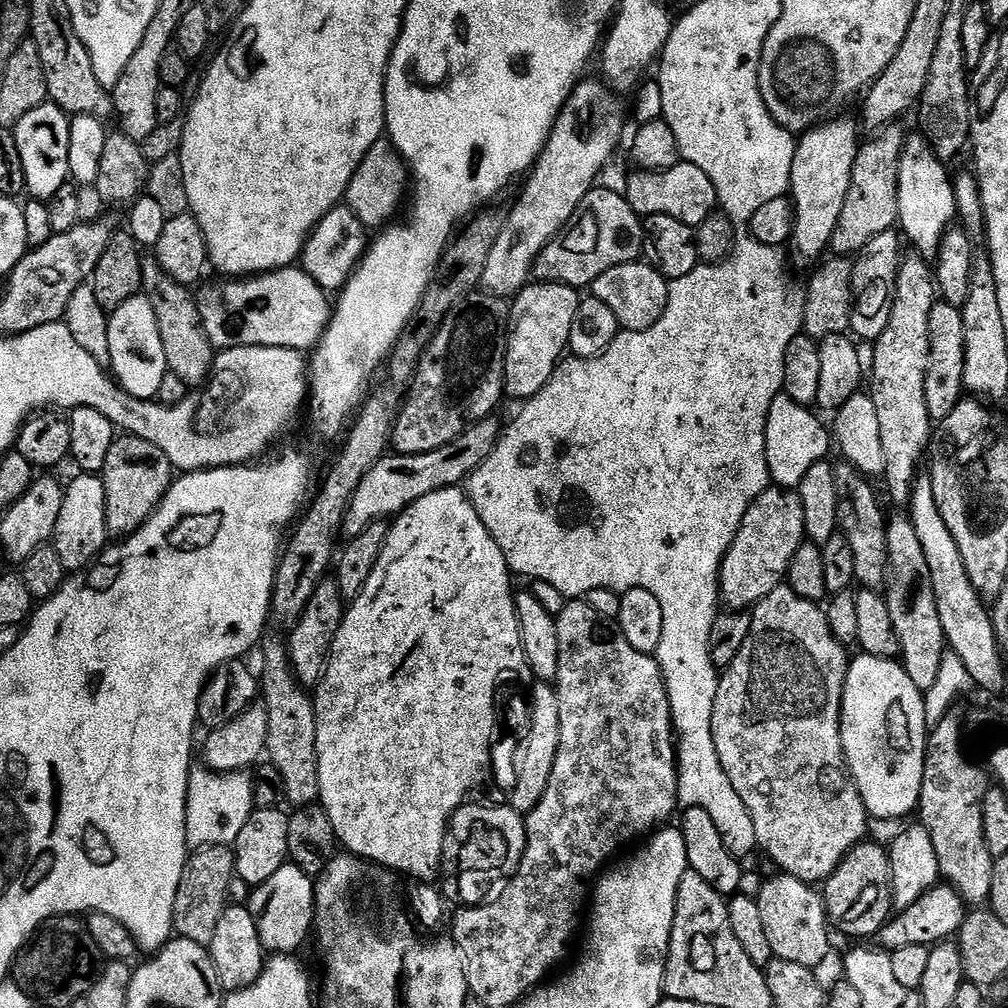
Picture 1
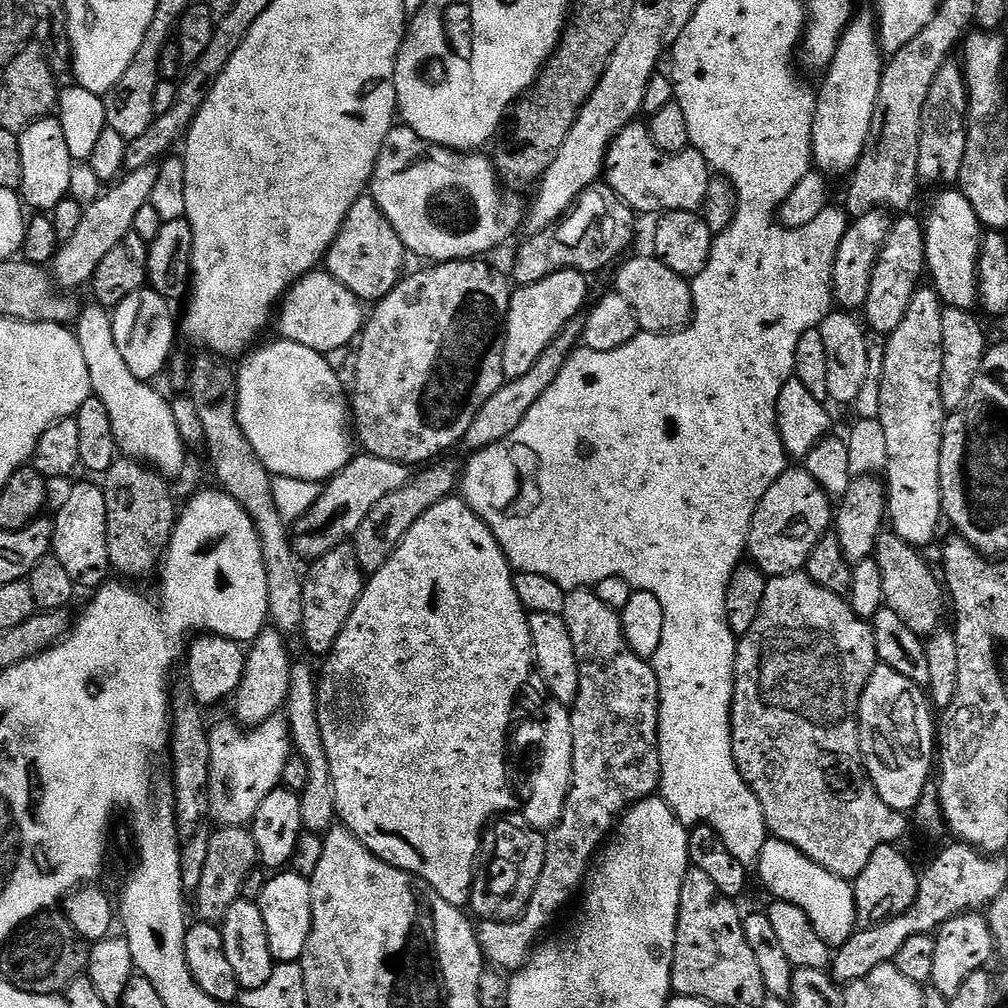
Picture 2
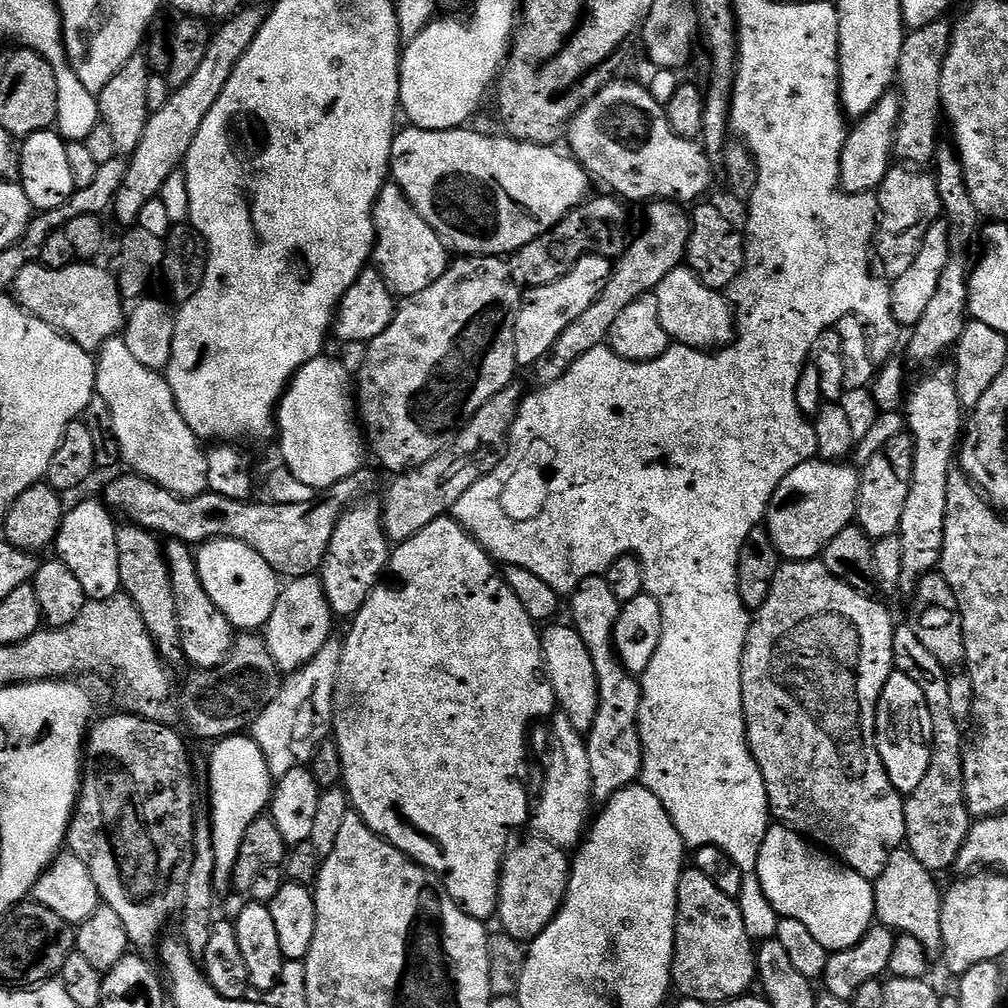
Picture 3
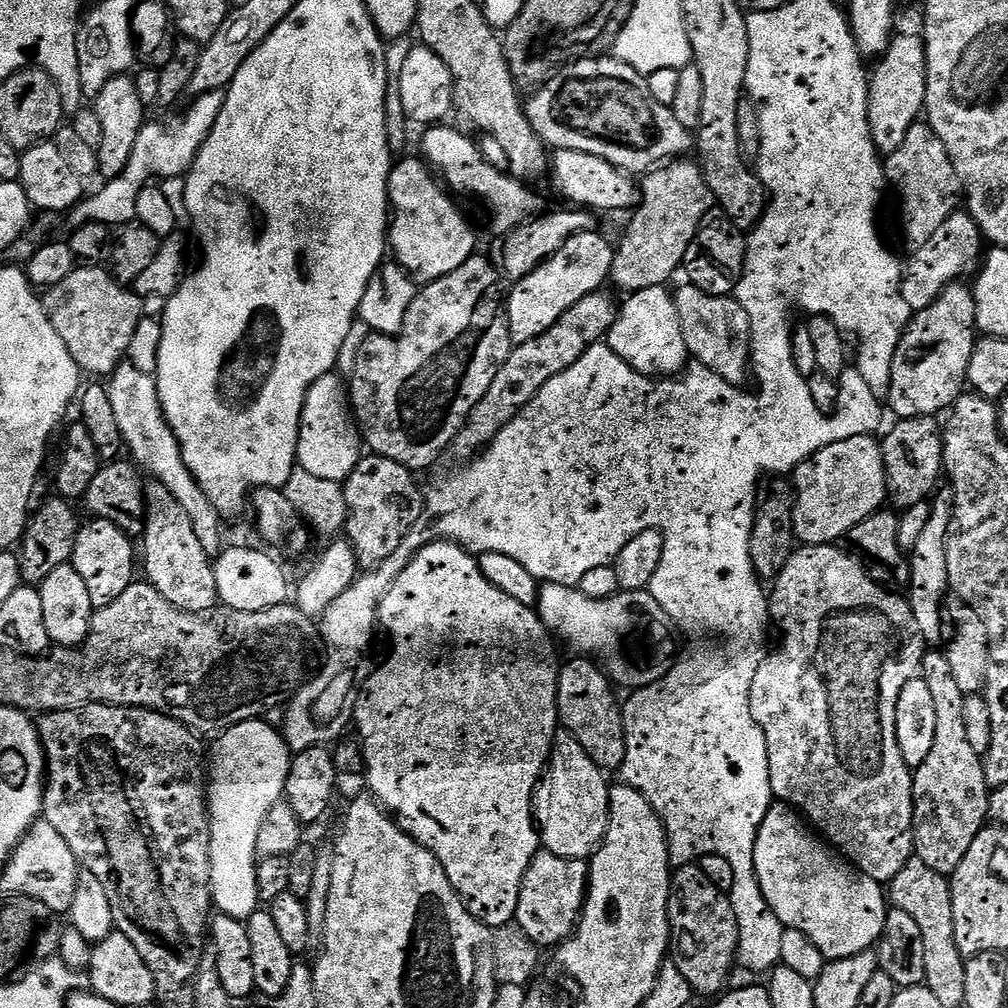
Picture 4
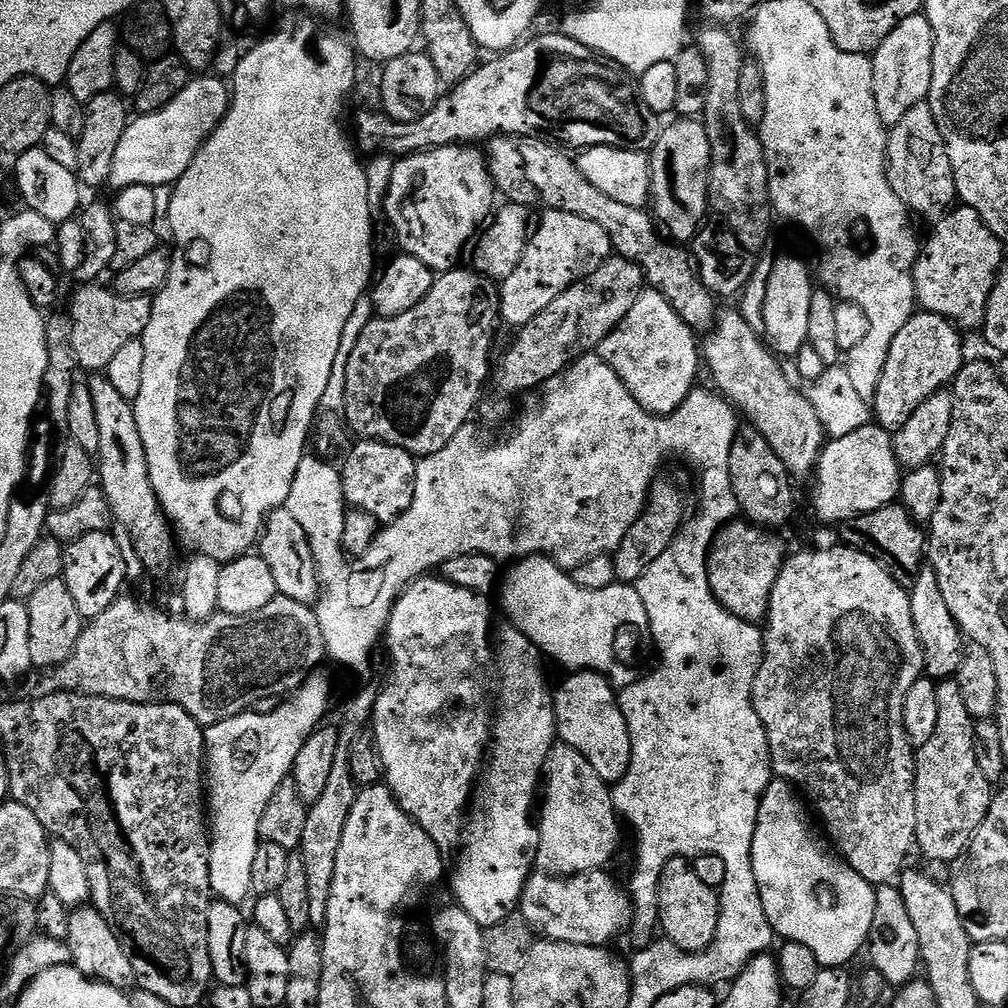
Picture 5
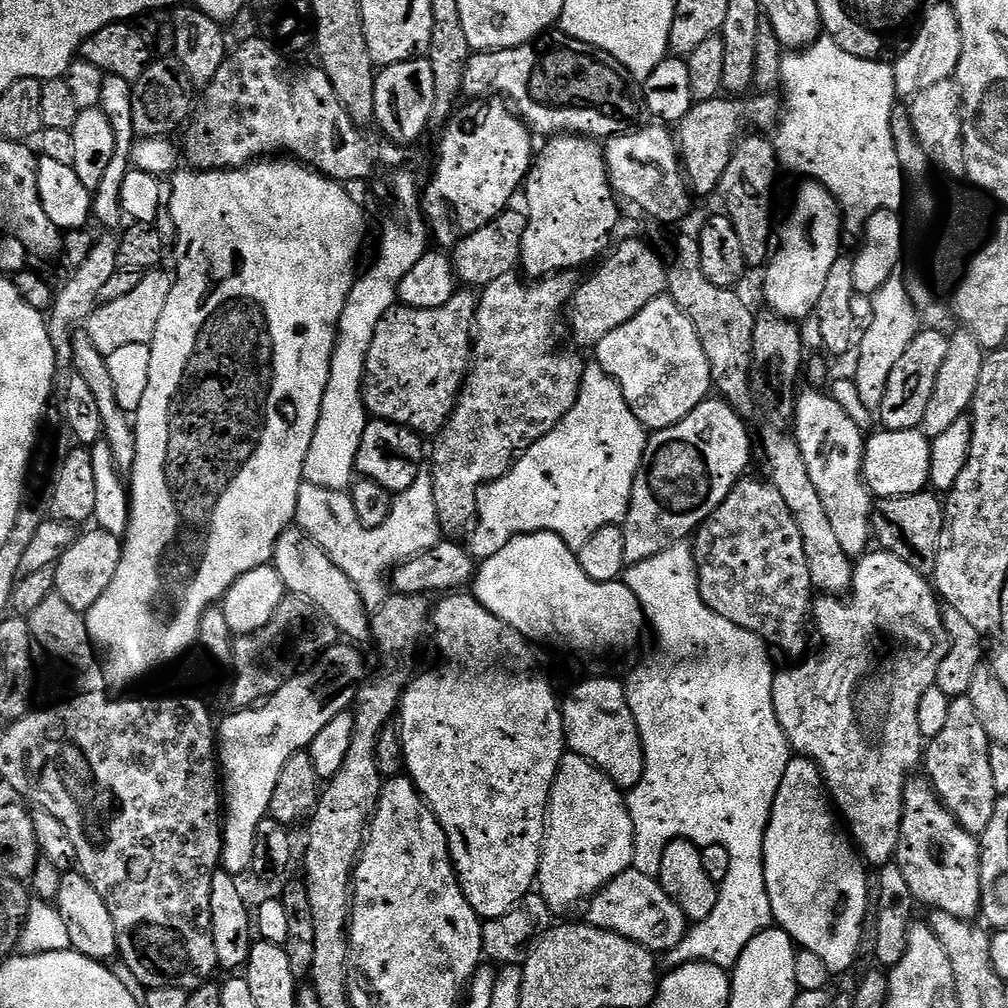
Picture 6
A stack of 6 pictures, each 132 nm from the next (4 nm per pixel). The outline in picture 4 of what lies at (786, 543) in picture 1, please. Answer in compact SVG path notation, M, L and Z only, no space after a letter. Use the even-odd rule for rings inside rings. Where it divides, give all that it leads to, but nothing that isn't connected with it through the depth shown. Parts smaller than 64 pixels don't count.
M875 435L850 437L818 450L811 459L799 464L791 477L796 487L796 505L790 508L790 521L801 545L843 541L858 522L885 507L890 493L880 445Z

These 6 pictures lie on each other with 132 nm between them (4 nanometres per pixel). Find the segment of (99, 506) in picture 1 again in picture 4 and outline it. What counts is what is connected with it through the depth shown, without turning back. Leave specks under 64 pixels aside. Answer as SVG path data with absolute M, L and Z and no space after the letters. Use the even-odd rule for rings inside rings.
M95 518L87 521L89 524L76 533L74 550L70 563L82 574L82 582L86 584L86 591L90 594L93 609L105 608L134 583L132 576L132 544L128 533L118 530L105 520Z

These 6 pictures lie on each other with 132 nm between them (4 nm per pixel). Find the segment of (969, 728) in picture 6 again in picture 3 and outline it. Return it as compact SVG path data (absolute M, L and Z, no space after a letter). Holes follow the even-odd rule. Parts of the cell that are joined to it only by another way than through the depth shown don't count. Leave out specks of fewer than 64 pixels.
M911 626L897 627L894 634L894 668L895 671L906 674L906 678L914 678L914 682L918 682L922 694L926 694L926 702L928 709L932 715L932 761L926 770L926 778L922 778L918 790L907 793L904 802L904 817L906 818L906 841L907 851L914 854L914 858L918 858L918 862L922 862L922 866L926 866L926 870L933 874L941 874L947 868L951 869L956 863L956 858L962 848L962 842L966 838L970 827L970 817L968 807L964 805L964 762L962 759L962 736L960 740L961 725L956 723L956 719L950 714L950 694L948 690L949 673L938 662L938 658L934 658L934 654L930 654L930 650L926 650L926 646L922 646L922 642L918 642L918 631Z

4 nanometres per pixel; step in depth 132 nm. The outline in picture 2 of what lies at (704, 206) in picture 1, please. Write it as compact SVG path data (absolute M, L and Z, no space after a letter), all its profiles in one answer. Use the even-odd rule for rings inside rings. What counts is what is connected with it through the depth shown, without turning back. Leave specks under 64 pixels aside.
M647 123L627 124L608 148L606 183L637 214L643 212L694 212L704 207L710 169L706 158L695 150L665 153L648 133Z

